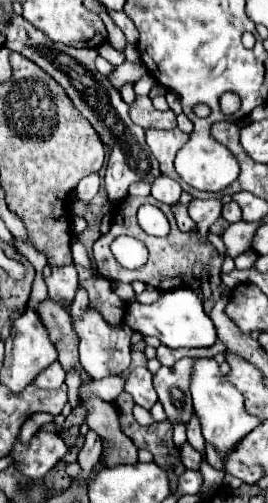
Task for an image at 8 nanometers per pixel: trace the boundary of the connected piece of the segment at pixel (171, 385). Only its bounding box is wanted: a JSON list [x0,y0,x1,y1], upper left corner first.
[153,358,195,424]

